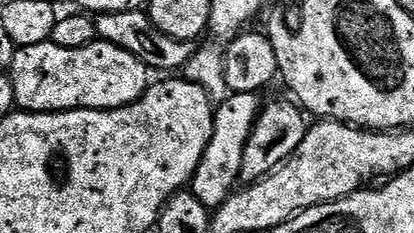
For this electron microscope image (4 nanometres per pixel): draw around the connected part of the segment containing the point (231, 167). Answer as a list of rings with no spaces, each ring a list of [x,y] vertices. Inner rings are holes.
[[[251,92],[232,94],[215,109],[212,118],[212,137],[190,181],[190,191],[196,195],[198,202],[202,202],[202,206],[209,210],[215,210],[226,203],[230,193],[237,187],[244,141],[252,132],[253,123],[258,115],[257,109],[255,107],[252,109],[252,100],[254,96]]]

